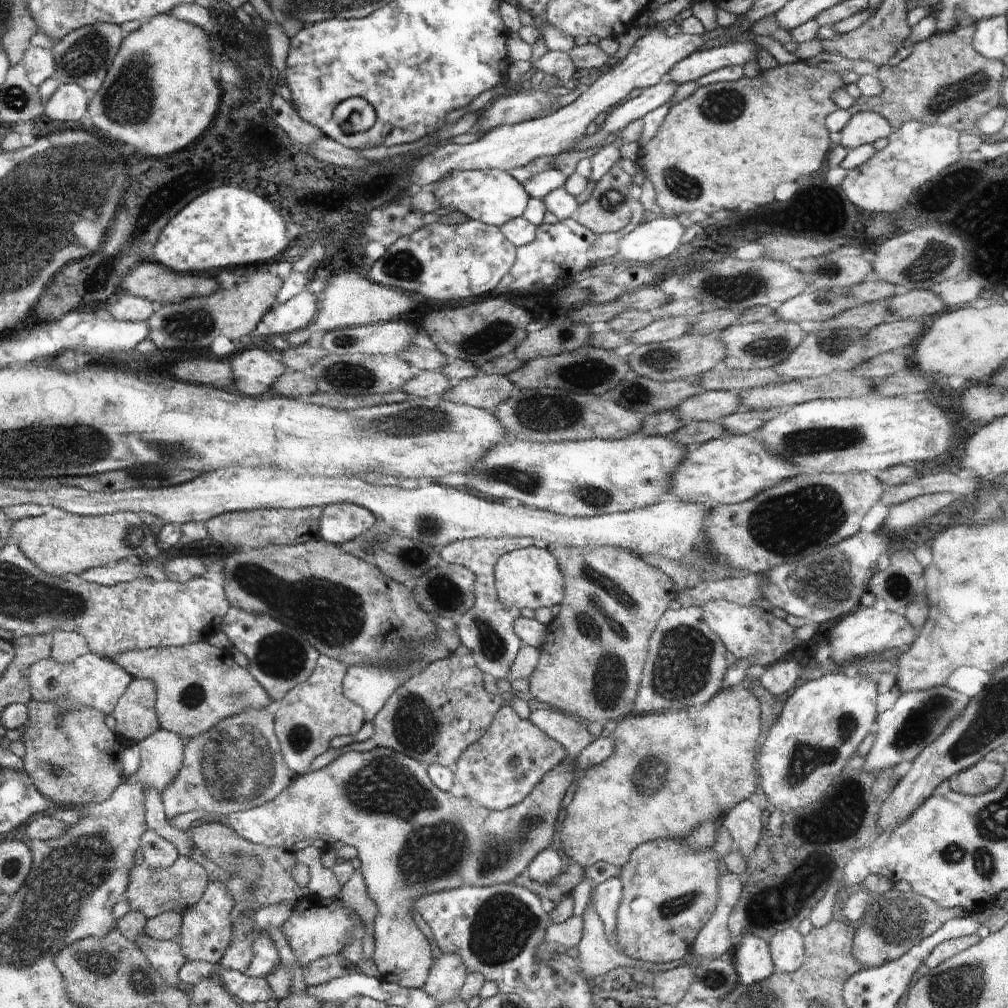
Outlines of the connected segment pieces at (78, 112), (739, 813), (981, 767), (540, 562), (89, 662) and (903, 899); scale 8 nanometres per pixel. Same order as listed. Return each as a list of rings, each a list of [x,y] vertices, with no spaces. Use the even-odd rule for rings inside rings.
[[[79,84],[60,85],[44,105],[44,114],[60,122],[78,122],[88,106],[84,88]]]
[[[745,799],[724,817],[724,826],[731,834],[734,848],[745,858],[756,848],[762,832],[761,810],[753,800]]]
[[[980,759],[950,778],[952,790],[963,795],[983,795],[993,791],[1003,779],[1005,768],[1000,763]]]
[[[522,547],[510,551],[497,561],[496,570],[497,597],[503,607],[526,607],[536,610],[561,604],[565,595],[564,581],[557,558],[547,549],[539,547]]]
[[[88,654],[78,657],[71,663],[59,663],[52,658],[35,662],[29,668],[29,683],[31,698],[34,701],[54,701],[61,706],[61,710],[77,709],[78,707],[92,707],[104,714],[112,714],[117,702],[129,688],[133,676],[124,670],[114,660],[100,658],[98,655]]]
[[[892,888],[872,897],[874,901],[861,916],[862,924],[857,927],[853,938],[853,955],[863,964],[863,968],[879,967],[882,963],[896,960],[936,932],[947,920],[966,914],[960,908],[941,907],[914,891],[903,892]]]

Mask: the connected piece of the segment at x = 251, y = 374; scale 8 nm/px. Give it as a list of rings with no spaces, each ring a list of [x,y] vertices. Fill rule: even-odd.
[[[239,348],[230,366],[235,376],[235,392],[250,397],[260,397],[272,392],[278,378],[284,374],[286,366],[278,350],[266,351],[262,348]]]

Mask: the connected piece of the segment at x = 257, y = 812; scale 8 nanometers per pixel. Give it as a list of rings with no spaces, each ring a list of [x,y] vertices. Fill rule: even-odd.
[[[550,706],[547,708],[537,708],[532,711],[529,716],[529,721],[545,731],[550,738],[556,739],[561,743],[561,745],[567,750],[567,757],[565,758],[565,761],[562,761],[549,773],[545,774],[540,784],[536,786],[533,792],[530,793],[524,801],[503,811],[491,811],[490,809],[483,807],[481,804],[476,804],[474,800],[471,800],[466,796],[458,797],[457,795],[443,791],[433,782],[433,779],[429,777],[428,767],[421,762],[418,762],[417,759],[410,758],[410,756],[404,756],[404,754],[398,754],[395,750],[390,750],[386,747],[378,747],[374,750],[360,754],[356,751],[341,754],[338,758],[321,769],[295,777],[292,784],[278,794],[276,798],[273,798],[272,801],[265,802],[264,805],[258,805],[257,807],[252,807],[245,811],[230,813],[225,819],[225,822],[233,827],[233,830],[237,831],[237,833],[248,842],[257,843],[258,845],[265,847],[280,847],[296,853],[297,850],[305,849],[306,847],[319,847],[322,850],[325,850],[331,847],[337,840],[342,840],[345,845],[350,845],[358,850],[358,858],[361,862],[360,871],[367,888],[367,893],[375,902],[377,908],[376,918],[373,922],[376,954],[384,954],[386,960],[392,960],[392,962],[396,960],[396,962],[402,962],[402,964],[412,964],[412,966],[414,966],[414,974],[416,974],[414,978],[418,978],[418,976],[422,976],[422,974],[420,974],[422,968],[418,966],[418,964],[420,964],[420,958],[416,958],[416,960],[414,960],[414,956],[410,958],[410,950],[420,950],[420,952],[424,952],[424,956],[426,956],[426,972],[430,972],[430,968],[432,968],[435,960],[432,957],[430,941],[424,936],[422,931],[418,929],[416,920],[411,916],[410,912],[412,910],[415,912],[414,903],[426,895],[449,891],[457,889],[458,887],[489,887],[490,885],[512,883],[516,878],[523,878],[525,876],[525,870],[529,868],[537,854],[550,848],[550,842],[552,842],[552,836],[554,836],[554,822],[556,822],[556,816],[560,814],[560,802],[562,802],[562,798],[564,798],[564,792],[568,790],[568,780],[572,780],[572,772],[568,774],[568,766],[570,766],[570,770],[572,770],[574,760],[577,760],[578,762],[582,752],[584,752],[584,750],[596,740],[592,733],[591,726],[582,724],[582,721],[580,719],[576,720],[574,715],[564,715],[562,712],[558,712],[557,709],[551,708]]]

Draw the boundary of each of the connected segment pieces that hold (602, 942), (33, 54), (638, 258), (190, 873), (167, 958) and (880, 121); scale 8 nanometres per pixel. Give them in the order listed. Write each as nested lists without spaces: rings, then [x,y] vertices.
[[[590,898],[582,915],[584,936],[578,945],[576,958],[580,962],[581,974],[586,982],[618,967],[638,964],[636,959],[623,955],[618,949],[615,950],[615,946],[605,934],[604,923],[591,904]]]
[[[30,46],[21,58],[21,62],[25,66],[28,80],[37,87],[50,79],[57,70],[52,49]]]
[[[656,218],[646,223],[636,223],[619,244],[620,259],[649,264],[656,258],[670,256],[680,244],[686,228],[676,218]]]
[[[180,855],[172,866],[162,870],[149,869],[139,863],[134,864],[129,870],[128,889],[122,896],[126,897],[130,910],[141,912],[149,920],[164,913],[184,914],[200,900],[207,884],[206,869],[194,859]]]
[[[150,936],[136,938],[136,944],[146,955],[148,962],[160,973],[160,976],[172,986],[180,983],[178,971],[185,964],[182,950],[176,941],[159,941]]]
[[[856,112],[840,131],[841,145],[850,150],[862,144],[874,143],[879,138],[888,138],[893,130],[890,123],[879,114]]]

